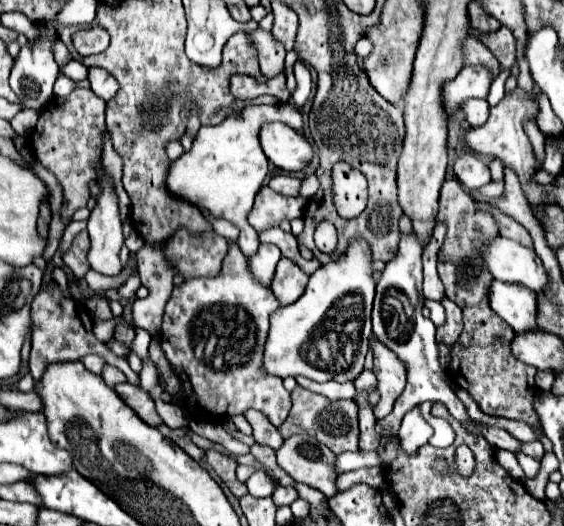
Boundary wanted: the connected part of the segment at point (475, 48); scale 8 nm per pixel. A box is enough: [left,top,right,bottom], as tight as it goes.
[465,38,501,78]

